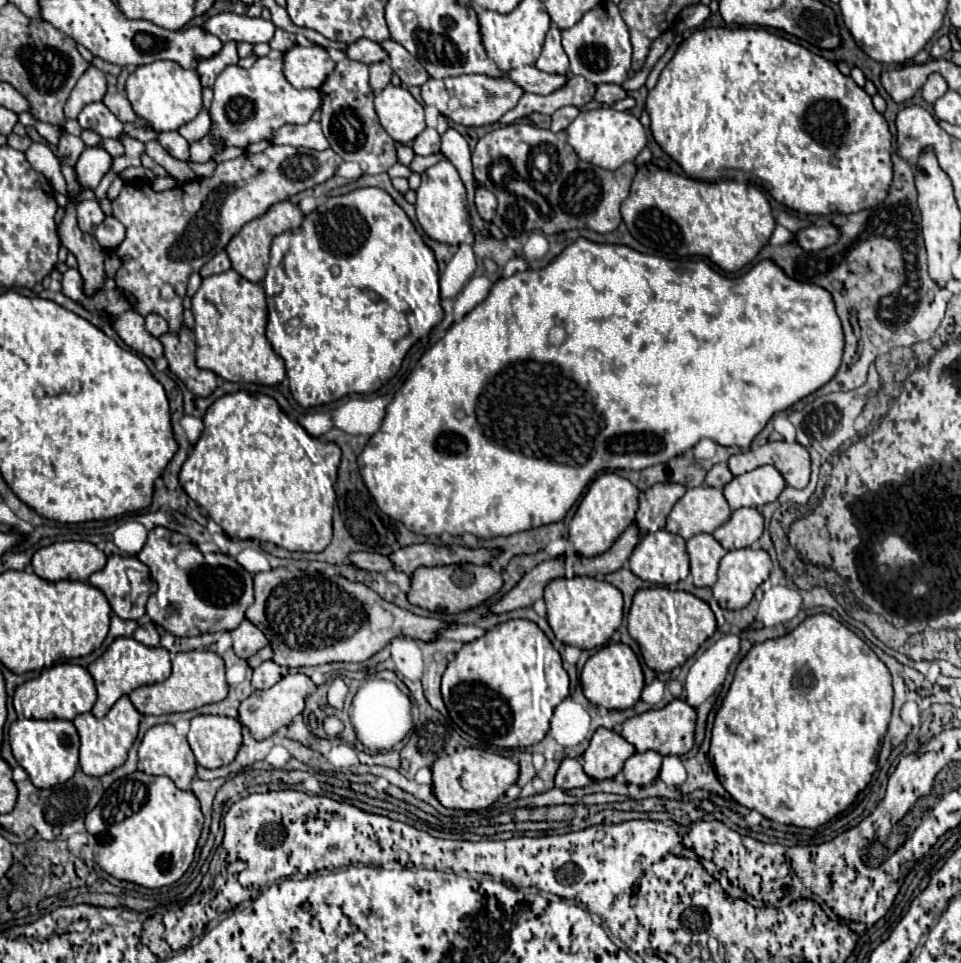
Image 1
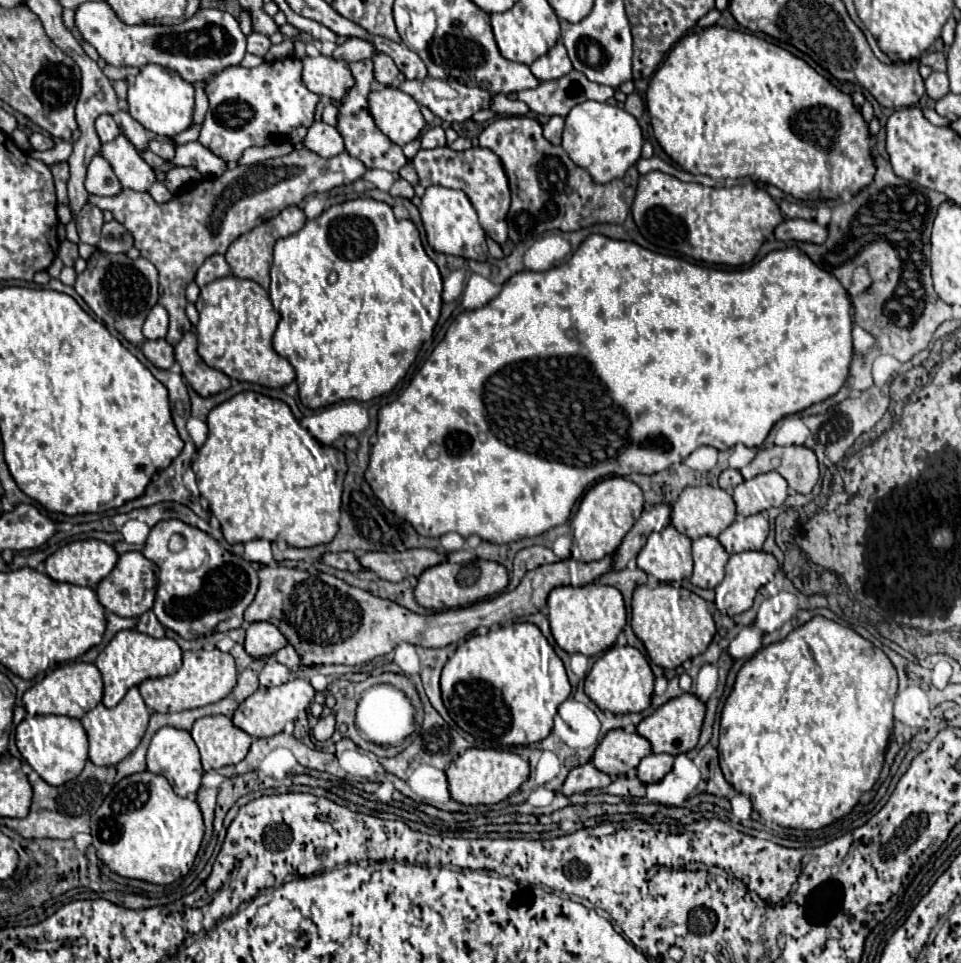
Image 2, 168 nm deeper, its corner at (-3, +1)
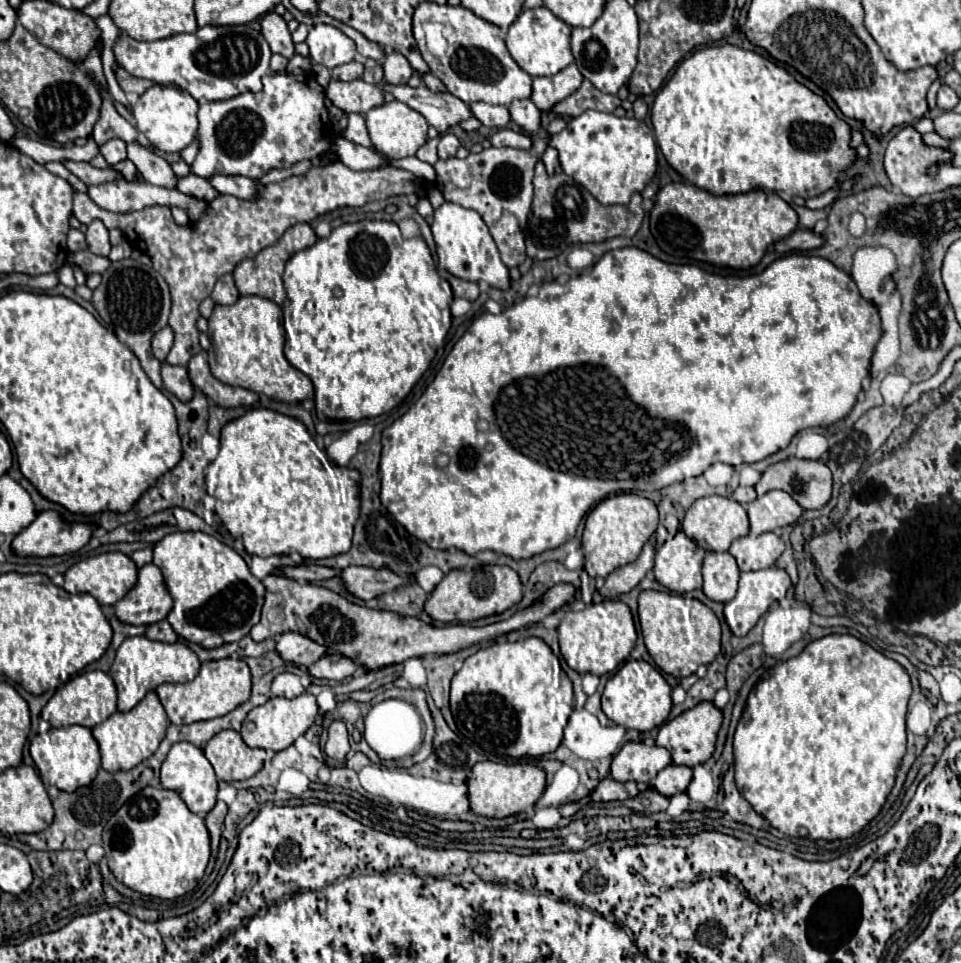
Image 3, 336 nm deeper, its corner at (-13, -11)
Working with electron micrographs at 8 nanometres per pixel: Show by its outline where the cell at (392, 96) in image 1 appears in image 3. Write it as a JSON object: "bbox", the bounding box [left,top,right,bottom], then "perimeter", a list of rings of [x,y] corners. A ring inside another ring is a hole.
{"bbox":[365,102,427,158],"perimeter":[[[385,102],[383,106],[377,106],[365,114],[365,124],[369,130],[371,144],[375,146],[377,152],[389,156],[389,158],[405,158],[405,156],[415,156],[415,152],[427,142],[427,120],[411,110],[403,102]]]}

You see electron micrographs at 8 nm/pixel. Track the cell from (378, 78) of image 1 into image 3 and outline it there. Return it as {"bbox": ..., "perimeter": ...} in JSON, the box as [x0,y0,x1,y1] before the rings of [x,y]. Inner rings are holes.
{"bbox":[383,50,413,84],"perimeter":[[[395,50],[387,52],[383,70],[385,70],[385,82],[389,84],[407,84],[407,80],[413,74],[409,60],[401,52],[395,52]]]}

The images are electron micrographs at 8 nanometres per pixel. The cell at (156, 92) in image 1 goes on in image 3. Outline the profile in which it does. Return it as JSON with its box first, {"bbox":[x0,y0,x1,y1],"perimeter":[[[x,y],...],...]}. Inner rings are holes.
{"bbox":[133,86,197,152],"perimeter":[[[151,86],[133,106],[133,116],[137,120],[137,130],[147,136],[147,140],[163,152],[181,152],[195,140],[197,134],[197,102],[185,90],[175,86]]]}

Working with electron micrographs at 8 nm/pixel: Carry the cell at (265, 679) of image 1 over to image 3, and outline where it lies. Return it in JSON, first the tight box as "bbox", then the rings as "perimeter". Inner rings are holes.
{"bbox":[271,672,305,698],"perimeter":[[[281,672],[275,676],[273,684],[271,684],[271,692],[273,696],[283,696],[283,698],[295,698],[299,694],[305,692],[301,678],[297,674],[291,672]]]}

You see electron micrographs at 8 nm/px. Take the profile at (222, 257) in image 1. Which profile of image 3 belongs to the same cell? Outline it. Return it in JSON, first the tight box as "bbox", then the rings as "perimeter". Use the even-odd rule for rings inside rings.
{"bbox":[211,274,239,304],"perimeter":[[[225,274],[217,280],[215,288],[213,288],[213,294],[211,298],[217,302],[217,304],[233,304],[237,298],[239,298],[239,292],[235,288],[235,282],[233,282],[233,276],[231,274]]]}

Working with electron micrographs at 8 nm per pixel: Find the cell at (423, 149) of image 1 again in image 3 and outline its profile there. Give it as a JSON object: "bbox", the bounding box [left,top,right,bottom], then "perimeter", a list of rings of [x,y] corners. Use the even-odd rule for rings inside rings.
{"bbox":[439,132,459,158],"perimeter":[[[447,132],[445,136],[441,136],[441,140],[439,140],[439,158],[453,158],[455,156],[455,152],[457,152],[457,148],[459,148],[459,140],[457,140],[457,136],[455,134],[451,134],[451,132]]]}

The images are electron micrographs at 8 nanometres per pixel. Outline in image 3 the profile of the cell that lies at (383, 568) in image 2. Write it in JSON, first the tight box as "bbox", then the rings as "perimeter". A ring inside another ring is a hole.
{"bbox":[339,566,405,600],"perimeter":[[[349,566],[349,568],[341,570],[339,578],[341,578],[343,586],[347,588],[347,592],[361,600],[371,600],[375,596],[381,596],[381,594],[405,584],[403,576],[399,576],[387,568],[375,570],[375,568],[367,568],[367,566]]]}

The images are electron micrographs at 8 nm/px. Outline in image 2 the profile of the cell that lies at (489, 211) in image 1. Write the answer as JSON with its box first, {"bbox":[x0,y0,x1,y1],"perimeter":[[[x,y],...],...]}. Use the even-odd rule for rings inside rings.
{"bbox":[413,146,509,244],"perimeter":[[[449,146],[437,148],[437,150],[419,150],[413,166],[419,174],[419,184],[421,186],[431,186],[431,184],[441,184],[449,188],[463,190],[471,204],[475,206],[479,214],[479,222],[487,236],[491,236],[495,242],[503,244],[507,240],[507,212],[509,212],[509,184],[505,178],[505,172],[501,170],[501,162],[497,162],[495,154],[489,154],[489,150],[469,148],[465,152],[453,152]]]}

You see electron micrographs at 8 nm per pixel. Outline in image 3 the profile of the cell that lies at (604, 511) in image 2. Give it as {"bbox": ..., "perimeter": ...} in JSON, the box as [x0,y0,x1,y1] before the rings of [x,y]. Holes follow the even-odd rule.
{"bbox":[583,492,659,578],"perimeter":[[[623,492],[601,500],[589,512],[585,520],[585,530],[583,530],[583,550],[593,572],[599,578],[605,578],[613,570],[633,562],[639,556],[643,544],[657,530],[657,524],[659,524],[657,506],[645,496]]]}

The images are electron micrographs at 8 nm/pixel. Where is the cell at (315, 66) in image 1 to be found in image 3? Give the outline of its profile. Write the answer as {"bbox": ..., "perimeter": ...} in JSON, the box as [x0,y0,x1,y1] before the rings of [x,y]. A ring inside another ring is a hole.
{"bbox":[325,80,385,112],"perimeter":[[[331,80],[325,88],[325,94],[331,98],[331,102],[341,108],[343,112],[367,112],[375,106],[381,106],[385,102],[385,94],[377,84],[367,84],[363,80],[351,80],[351,82],[335,82]]]}

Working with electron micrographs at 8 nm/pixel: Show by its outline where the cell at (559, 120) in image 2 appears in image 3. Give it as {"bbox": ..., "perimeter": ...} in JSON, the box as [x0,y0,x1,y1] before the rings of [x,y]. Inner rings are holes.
{"bbox":[543,148,561,176],"perimeter":[[[547,148],[547,150],[545,150],[545,154],[543,154],[543,164],[545,164],[545,170],[547,170],[547,174],[549,174],[549,176],[553,176],[553,174],[559,174],[559,172],[561,172],[561,170],[559,170],[557,154],[555,154],[555,150],[551,150],[551,148]]]}

